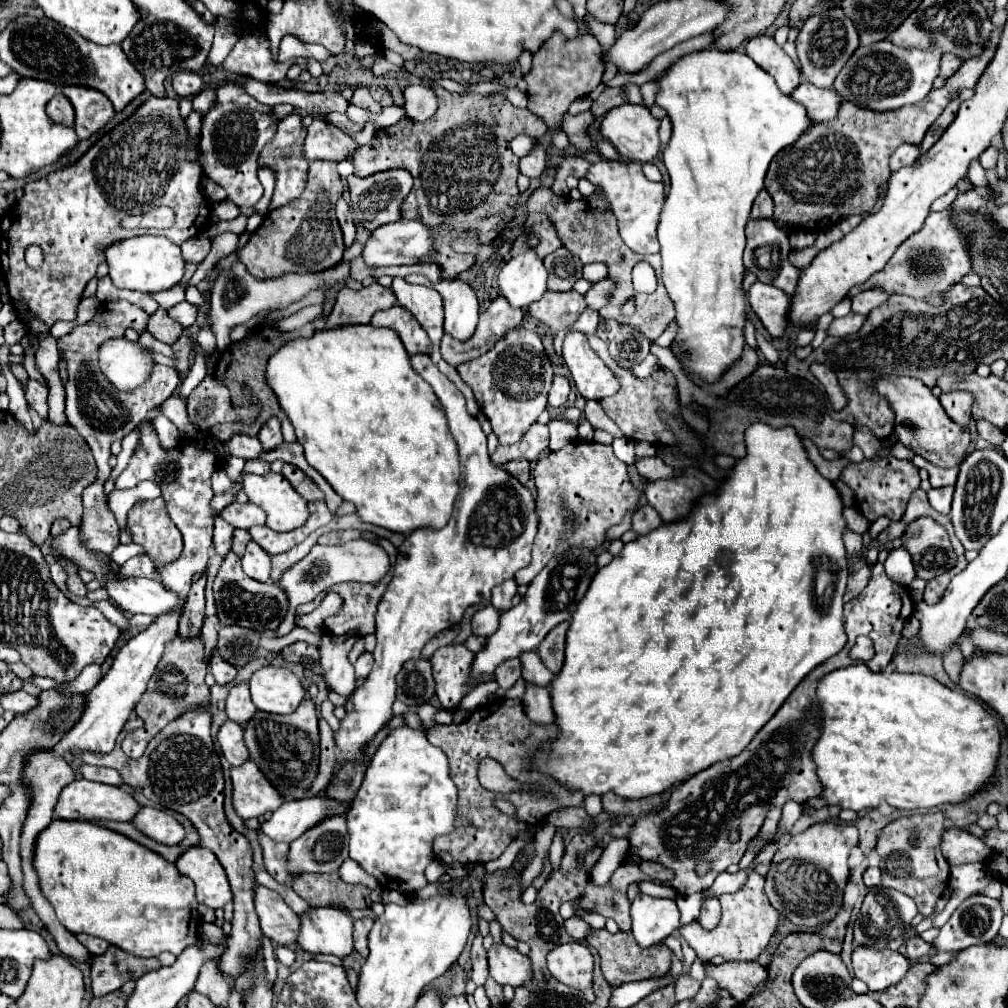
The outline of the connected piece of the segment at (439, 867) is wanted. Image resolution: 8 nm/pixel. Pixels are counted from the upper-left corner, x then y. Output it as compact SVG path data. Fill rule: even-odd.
M435 859L427 869L425 869L425 877L429 879L429 881L437 881L437 879L441 879L445 875L445 863L441 863L439 859Z

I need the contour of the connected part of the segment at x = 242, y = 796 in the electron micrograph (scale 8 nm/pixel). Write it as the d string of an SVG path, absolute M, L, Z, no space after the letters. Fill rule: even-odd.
M249 759L239 767L231 767L233 781L233 809L239 817L261 817L267 811L275 811L283 797L263 777L259 767Z

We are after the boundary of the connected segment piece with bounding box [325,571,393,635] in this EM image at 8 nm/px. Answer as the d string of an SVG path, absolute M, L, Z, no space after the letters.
M391 571L377 583L341 583L335 585L335 591L345 599L345 605L341 609L341 613L337 613L335 617L329 617L325 621L325 629L329 633L347 633L353 627L361 629L363 635L373 633L375 625L373 625L373 617L375 617L375 609L377 603L381 599L381 595L385 593L389 581L391 581Z

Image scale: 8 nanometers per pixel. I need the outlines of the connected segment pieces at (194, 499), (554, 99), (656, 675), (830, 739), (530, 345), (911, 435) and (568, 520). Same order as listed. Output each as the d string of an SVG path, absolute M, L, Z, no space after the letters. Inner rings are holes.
M141 423L139 429L139 441L137 447L129 459L127 469L119 475L115 487L125 489L133 487L145 479L159 483L163 489L163 499L167 501L171 521L183 535L183 551L179 559L167 563L167 567L159 567L159 579L167 587L167 591L175 591L181 599L187 599L187 591L191 589L193 575L201 573L213 553L213 543L211 543L211 533L213 533L213 515L209 501L213 497L211 489L211 475L219 469L219 459L207 451L207 449L197 449L193 443L187 445L185 449L175 447L175 449L163 449L155 431L155 425Z
M559 31L547 39L547 43L541 45L539 51L533 55L531 71L525 73L527 83L527 97L529 105L527 109L535 115L543 117L547 127L557 131L553 135L553 145L557 149L565 149L569 145L569 139L565 133L561 133L561 117L567 113L567 107L573 99L589 95L599 83L603 75L603 63L599 61L599 43L595 37L575 37L575 39L563 39Z
M753 423L745 429L745 447L747 455L735 461L733 469L717 491L703 495L687 517L675 523L661 523L651 533L625 543L621 553L595 573L589 591L581 599L567 631L565 665L549 685L555 721L561 733L555 743L547 743L543 747L535 761L541 771L551 773L561 783L567 783L569 789L581 789L585 795L603 795L607 791L615 791L621 797L641 799L667 791L673 783L683 781L713 763L739 755L739 751L749 745L755 733L775 715L775 711L799 685L799 681L817 665L833 657L847 643L843 629L843 593L847 585L847 555L843 547L843 533L847 531L847 521L843 517L841 493L809 461L803 439L795 435L791 427L773 429L763 423ZM821 555L835 563L839 571L833 599L827 611L819 611L819 607L815 607L815 591L811 591L811 587L815 587L815 557Z
M853 663L849 667L827 673L819 681L817 701L819 701L819 709L821 709L821 737L817 739L817 743L813 747L813 761L817 765L817 777L823 785L821 797L827 805L863 811L863 809L879 807L883 801L887 801L891 807L897 807L897 809L931 809L941 803L957 803L957 801L965 799L967 795L973 795L993 775L995 761L999 755L999 741L1001 741L1001 733L997 729L997 719L977 699L973 699L961 691L953 691L953 689L945 687L935 677L921 675L921 673L897 673L897 671L875 673L865 663Z
M525 327L513 329L485 355L457 367L459 375L473 389L479 409L493 425L501 445L517 443L547 407L547 391L553 381L553 367L541 345L539 333Z
M889 375L887 379L883 377L875 379L871 387L875 387L875 391L883 395L883 399L887 399L889 407L895 411L895 433L905 447L913 449L917 455L925 457L933 465L939 465L945 469L951 469L963 463L971 443L969 431L963 431L957 423L953 423L947 417L939 399L931 393L931 389L923 381L913 377Z
M567 443L563 449L539 461L533 469L537 485L539 527L533 543L533 557L543 563L567 553L571 547L597 549L605 541L605 531L637 507L639 495L629 485L627 463L619 461L611 445Z

